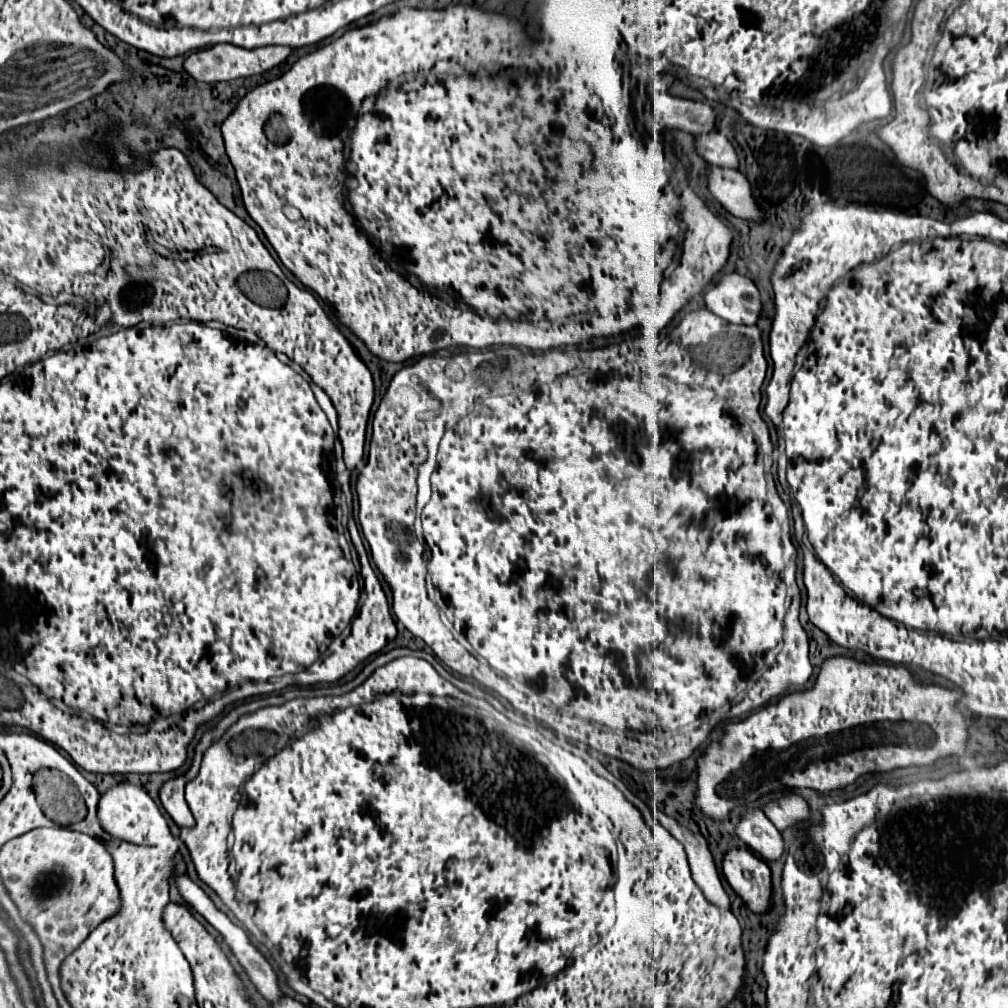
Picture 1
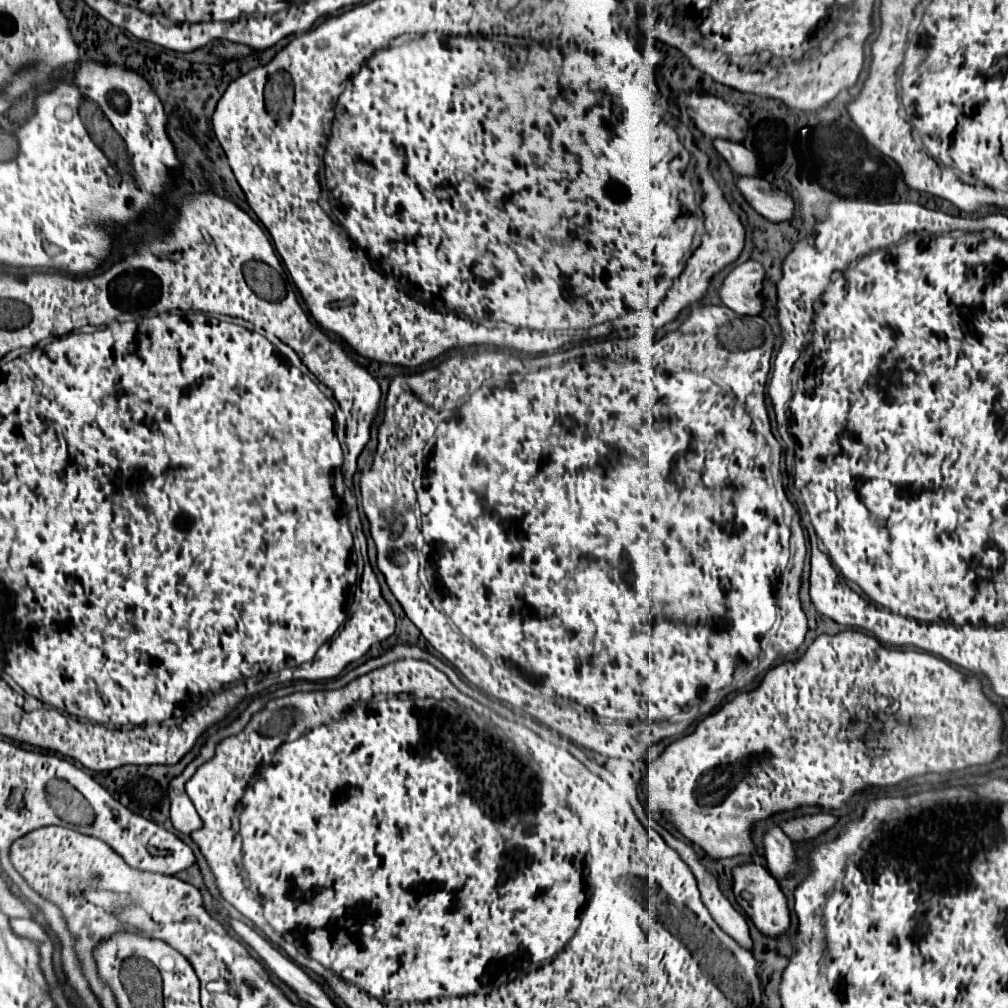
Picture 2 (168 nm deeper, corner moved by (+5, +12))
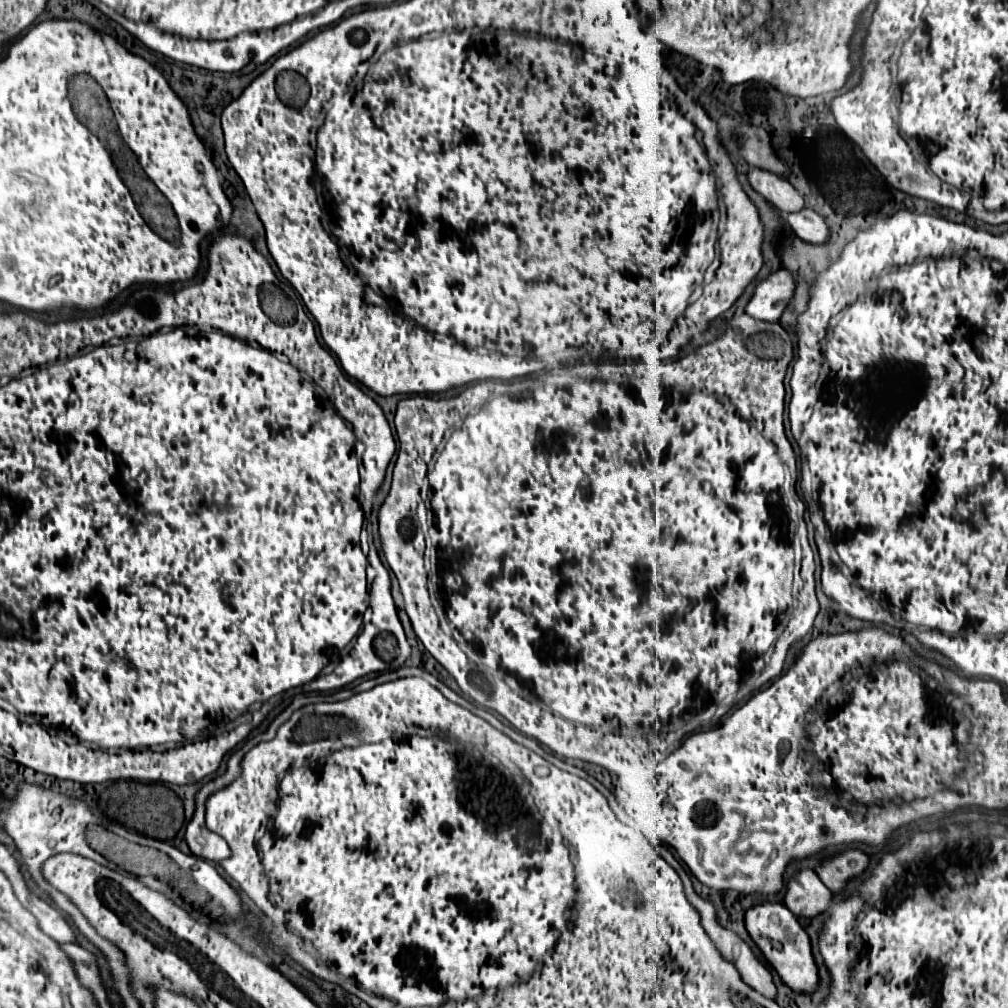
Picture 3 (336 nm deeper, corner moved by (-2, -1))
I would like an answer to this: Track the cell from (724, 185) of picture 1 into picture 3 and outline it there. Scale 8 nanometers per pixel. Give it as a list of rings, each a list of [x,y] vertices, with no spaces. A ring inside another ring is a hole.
[[[801,209],[797,213],[789,213],[787,223],[793,229],[793,233],[807,243],[827,241],[827,237],[829,237],[827,223],[811,209]]]

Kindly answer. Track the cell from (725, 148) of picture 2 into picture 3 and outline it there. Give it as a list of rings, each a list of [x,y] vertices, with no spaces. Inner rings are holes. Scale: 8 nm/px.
[[[751,167],[747,173],[751,187],[761,193],[769,203],[773,203],[783,213],[793,213],[803,209],[803,197],[791,187],[791,183],[771,171]]]

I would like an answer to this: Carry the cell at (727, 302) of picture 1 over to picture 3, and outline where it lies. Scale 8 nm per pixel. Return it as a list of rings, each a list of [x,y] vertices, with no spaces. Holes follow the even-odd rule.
[[[779,269],[757,283],[755,293],[745,307],[745,313],[759,321],[777,323],[783,309],[789,305],[793,297],[793,289],[793,275],[787,269]]]

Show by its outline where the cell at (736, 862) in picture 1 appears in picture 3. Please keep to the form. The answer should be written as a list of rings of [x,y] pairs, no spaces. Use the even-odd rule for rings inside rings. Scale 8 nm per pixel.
[[[763,901],[759,905],[753,905],[745,913],[745,925],[751,935],[751,939],[757,943],[765,959],[775,967],[779,977],[785,985],[789,985],[793,991],[811,993],[817,987],[817,965],[811,955],[811,943],[803,927],[799,925],[797,917],[779,901]]]

